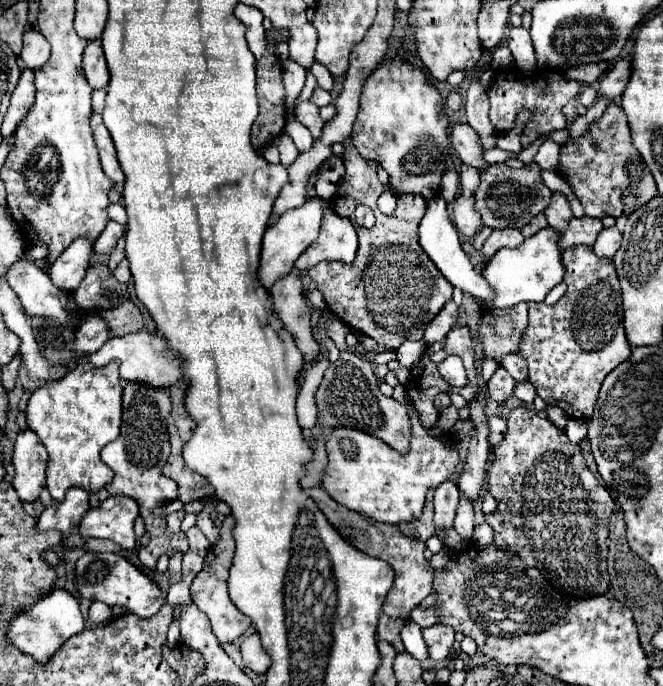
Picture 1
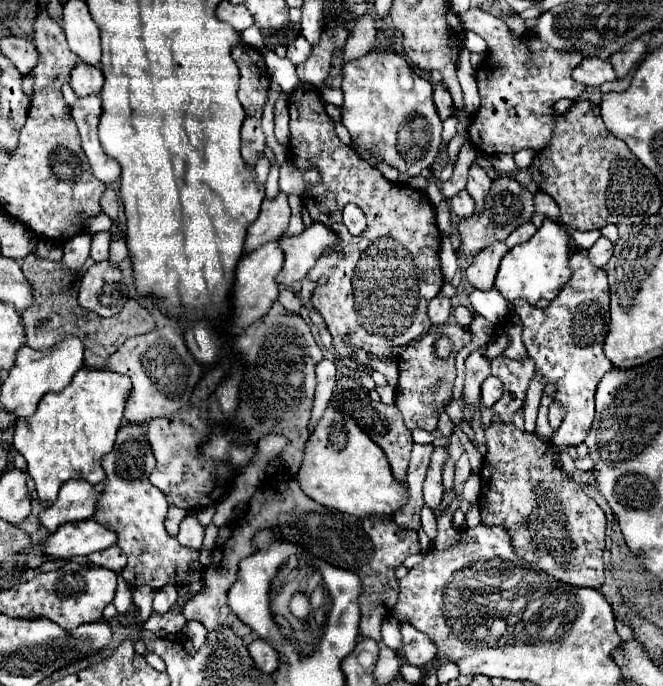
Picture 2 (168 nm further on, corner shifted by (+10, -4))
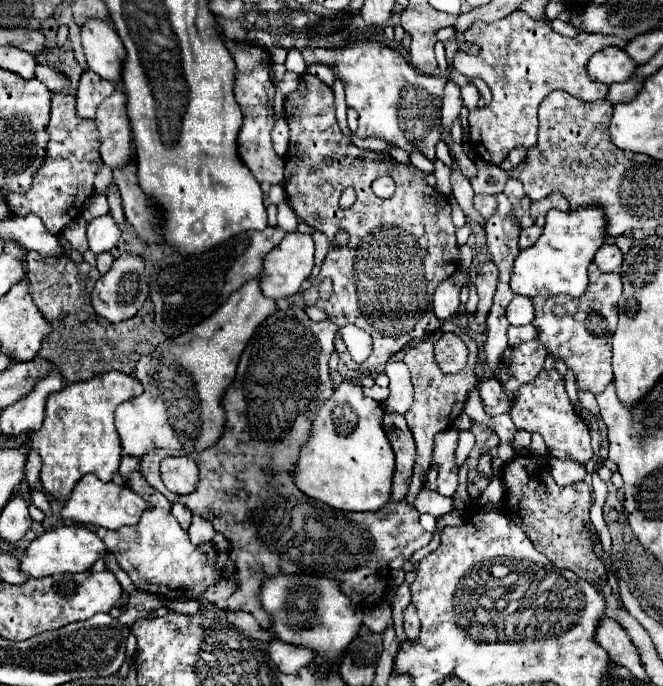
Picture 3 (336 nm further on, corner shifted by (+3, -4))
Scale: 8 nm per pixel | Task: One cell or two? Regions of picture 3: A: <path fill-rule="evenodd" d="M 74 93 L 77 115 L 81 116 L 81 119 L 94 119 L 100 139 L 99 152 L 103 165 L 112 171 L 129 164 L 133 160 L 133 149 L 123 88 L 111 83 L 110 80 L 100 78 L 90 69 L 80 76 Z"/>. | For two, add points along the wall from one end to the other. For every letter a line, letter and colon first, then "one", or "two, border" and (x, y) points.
A: two, border (117, 86), (98, 105), (93, 116), (94, 118)

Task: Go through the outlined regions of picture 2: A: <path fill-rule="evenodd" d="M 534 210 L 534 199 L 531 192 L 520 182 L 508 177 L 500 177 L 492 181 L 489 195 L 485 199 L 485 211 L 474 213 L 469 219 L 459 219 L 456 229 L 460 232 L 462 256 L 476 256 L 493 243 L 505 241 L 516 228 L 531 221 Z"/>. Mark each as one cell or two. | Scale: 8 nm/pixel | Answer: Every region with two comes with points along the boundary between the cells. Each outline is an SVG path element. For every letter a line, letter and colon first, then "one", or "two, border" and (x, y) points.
A: one

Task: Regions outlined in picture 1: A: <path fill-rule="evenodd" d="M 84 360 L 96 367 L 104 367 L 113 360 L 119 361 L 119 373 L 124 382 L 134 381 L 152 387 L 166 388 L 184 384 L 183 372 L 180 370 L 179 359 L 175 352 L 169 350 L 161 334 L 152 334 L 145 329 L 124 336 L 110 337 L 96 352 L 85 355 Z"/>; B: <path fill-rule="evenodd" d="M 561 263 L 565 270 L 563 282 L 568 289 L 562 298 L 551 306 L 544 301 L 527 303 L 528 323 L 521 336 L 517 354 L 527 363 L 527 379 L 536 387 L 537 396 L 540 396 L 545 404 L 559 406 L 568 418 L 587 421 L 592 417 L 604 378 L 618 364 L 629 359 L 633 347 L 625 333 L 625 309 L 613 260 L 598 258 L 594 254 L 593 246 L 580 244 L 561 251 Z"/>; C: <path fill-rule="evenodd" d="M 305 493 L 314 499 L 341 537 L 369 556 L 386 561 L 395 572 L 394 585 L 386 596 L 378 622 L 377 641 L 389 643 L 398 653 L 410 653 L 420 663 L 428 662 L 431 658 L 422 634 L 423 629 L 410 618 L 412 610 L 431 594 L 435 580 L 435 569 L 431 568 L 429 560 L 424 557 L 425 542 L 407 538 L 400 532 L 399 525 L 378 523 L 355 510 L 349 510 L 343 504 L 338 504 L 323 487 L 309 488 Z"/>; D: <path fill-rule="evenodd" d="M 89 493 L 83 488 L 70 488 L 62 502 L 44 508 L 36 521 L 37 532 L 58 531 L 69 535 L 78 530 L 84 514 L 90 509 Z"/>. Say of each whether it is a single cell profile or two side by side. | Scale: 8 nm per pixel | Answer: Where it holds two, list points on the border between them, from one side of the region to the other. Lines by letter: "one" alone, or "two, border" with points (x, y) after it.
A: one
B: one
C: two, border (410, 618), (399, 634), (405, 651)
D: one

